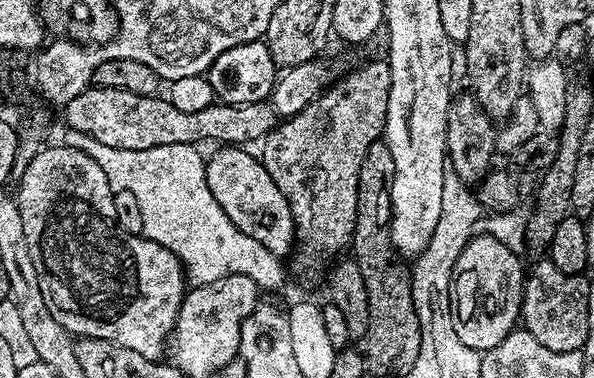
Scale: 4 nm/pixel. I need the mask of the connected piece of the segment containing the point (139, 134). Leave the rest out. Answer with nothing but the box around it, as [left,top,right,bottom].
[63,87,278,151]

